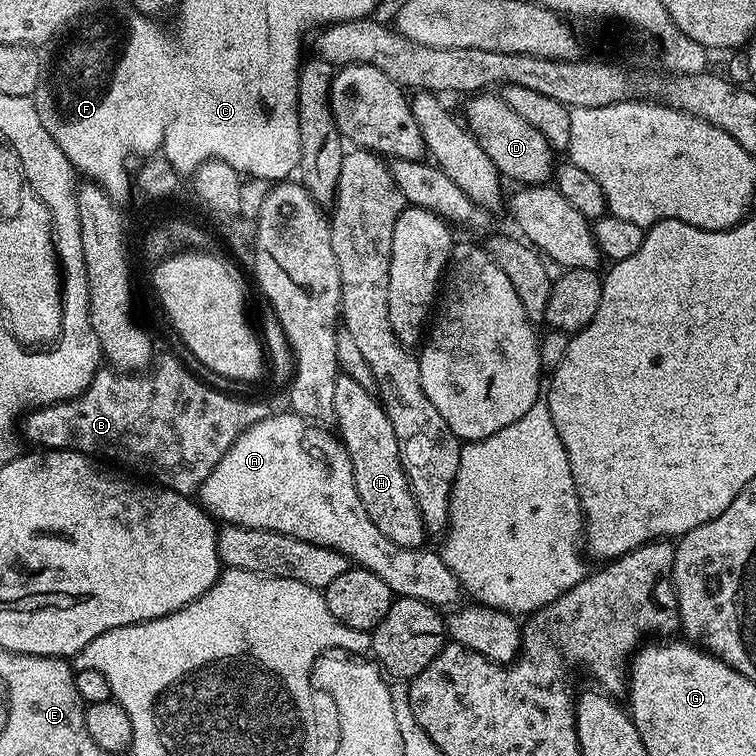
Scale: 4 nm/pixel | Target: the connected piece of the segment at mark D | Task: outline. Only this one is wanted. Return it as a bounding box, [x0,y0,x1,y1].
[463,90,554,185]

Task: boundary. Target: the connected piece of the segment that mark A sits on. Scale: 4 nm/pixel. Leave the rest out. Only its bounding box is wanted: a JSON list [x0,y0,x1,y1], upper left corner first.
[198,410,462,610]

